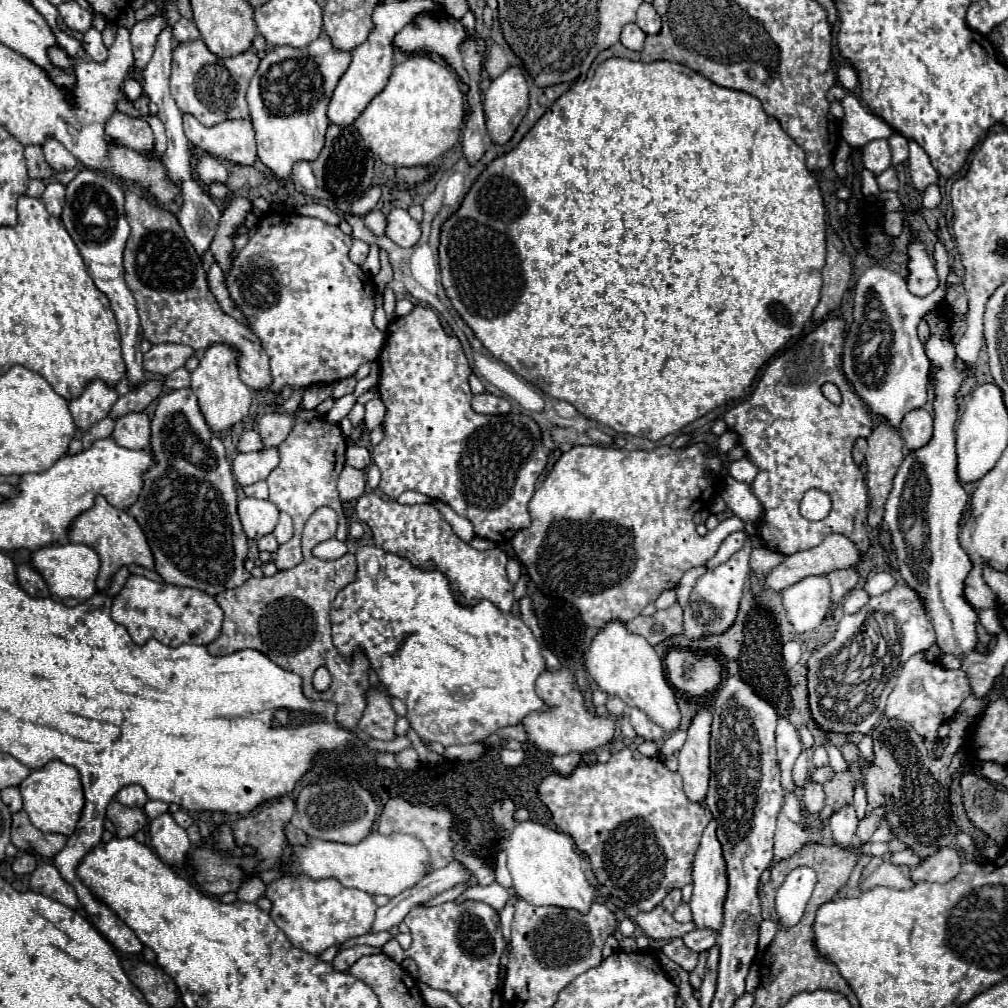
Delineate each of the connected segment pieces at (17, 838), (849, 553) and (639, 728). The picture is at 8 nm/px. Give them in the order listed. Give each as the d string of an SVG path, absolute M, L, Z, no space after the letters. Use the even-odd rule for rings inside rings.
M21 809L13 815L11 843L27 853L37 853L41 857L55 857L65 847L65 835L39 831Z
M829 535L821 545L813 549L787 555L779 567L767 573L765 583L773 591L783 591L809 575L825 575L829 571L845 569L859 563L859 551L847 537Z
M631 709L631 725L635 733L645 741L661 741L665 735L665 731L653 721L649 721L649 717L641 709Z

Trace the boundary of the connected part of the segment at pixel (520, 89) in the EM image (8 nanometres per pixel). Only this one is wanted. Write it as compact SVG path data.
M517 67L507 69L501 77L493 79L483 97L483 111L487 121L487 131L493 143L505 145L521 119L527 113L529 87L527 79Z

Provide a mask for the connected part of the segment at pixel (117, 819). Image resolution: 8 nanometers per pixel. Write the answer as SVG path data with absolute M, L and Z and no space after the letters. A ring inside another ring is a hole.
M111 801L107 805L107 817L117 827L117 837L131 837L131 835L135 835L137 829L147 825L147 821L143 823L143 811L141 809L125 807L119 801Z

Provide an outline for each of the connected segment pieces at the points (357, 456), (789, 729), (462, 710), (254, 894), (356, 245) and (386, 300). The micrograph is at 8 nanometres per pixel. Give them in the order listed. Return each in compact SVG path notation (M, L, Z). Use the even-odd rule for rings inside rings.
M349 445L347 447L347 459L345 459L345 463L355 467L355 469L365 471L371 465L371 453L363 445Z
M779 719L775 735L777 735L777 759L779 759L779 769L781 769L781 783L793 783L791 769L803 749L799 733L789 723L789 719Z
M359 547L355 559L355 581L343 587L331 605L333 643L347 663L351 663L357 649L367 655L369 663L371 657L381 657L381 667L377 671L379 681L387 687L389 695L405 701L407 719L421 739L437 741L445 747L467 745L495 733L497 727L519 725L531 711L547 709L535 693L535 679L547 669L545 659L537 639L519 617L499 611L489 601L481 601L475 607L463 607L455 601L443 573L421 571L413 567L409 559L379 547Z
M251 877L251 879L245 879L237 891L237 898L240 901L249 901L249 903L255 903L259 897L265 895L265 883L259 879L259 877Z
M353 239L353 245L351 245L351 251L349 251L349 259L355 263L355 265L363 265L365 259L367 259L367 253L369 253L369 245L359 241L359 239Z
M387 287L383 293L383 309L385 309L387 321L391 323L395 319L395 293L391 291L391 287Z

